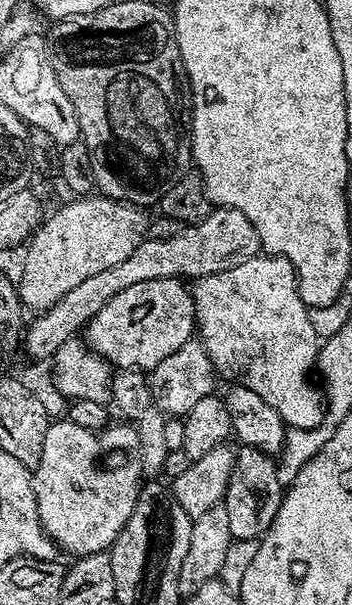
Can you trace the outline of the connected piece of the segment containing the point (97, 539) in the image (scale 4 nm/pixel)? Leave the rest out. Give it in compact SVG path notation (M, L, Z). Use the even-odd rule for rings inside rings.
M52 422L45 433L45 449L41 449L41 461L33 469L37 513L44 533L60 552L68 551L71 557L110 552L137 505L141 480L145 475L138 429L130 422L118 422L104 431L90 431L79 423Z

